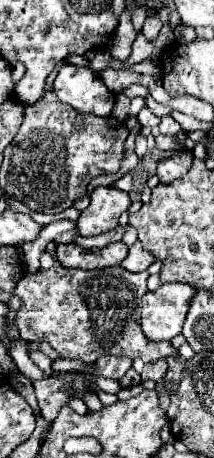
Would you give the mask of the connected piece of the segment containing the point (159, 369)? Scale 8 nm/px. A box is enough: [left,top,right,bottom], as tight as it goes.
[141,359,168,383]

